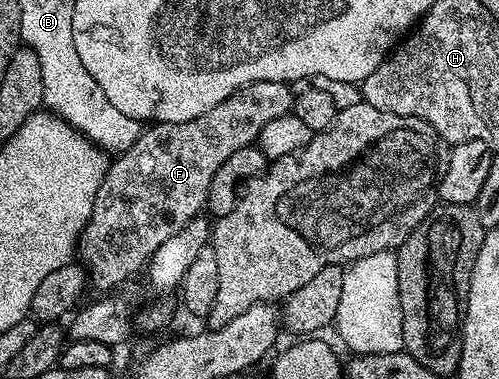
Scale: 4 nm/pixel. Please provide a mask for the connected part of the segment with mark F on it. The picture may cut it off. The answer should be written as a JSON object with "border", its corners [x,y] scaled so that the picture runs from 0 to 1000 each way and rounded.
{"border":[[[515,214],[475,235],[451,256],[451,266],[427,277],[427,288],[403,298],[403,309],[387,309],[387,319],[313,325],[281,343],[263,391],[220,422],[202,478],[202,499],[194,499],[194,520],[186,530],[186,562],[154,654],[156,681],[176,718],[184,760],[210,773],[236,760],[230,755],[251,744],[275,715],[285,718],[301,694],[307,668],[315,668],[315,657],[323,657],[339,625],[357,620],[379,580],[393,575],[413,549],[419,488],[435,446],[443,446],[443,435],[451,435],[451,425],[459,425],[475,393],[505,385],[539,319],[585,301],[589,266],[591,251],[577,222]]]}

